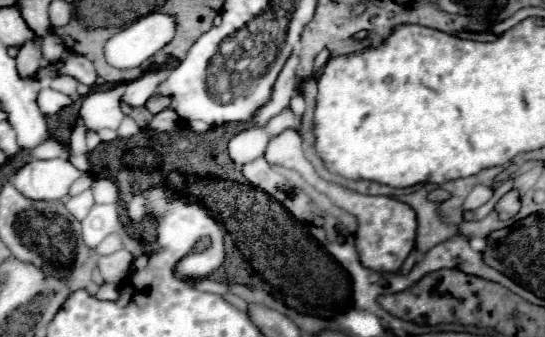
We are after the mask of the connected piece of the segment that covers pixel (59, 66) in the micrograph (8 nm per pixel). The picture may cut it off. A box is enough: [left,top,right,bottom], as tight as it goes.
[35,52,97,86]

